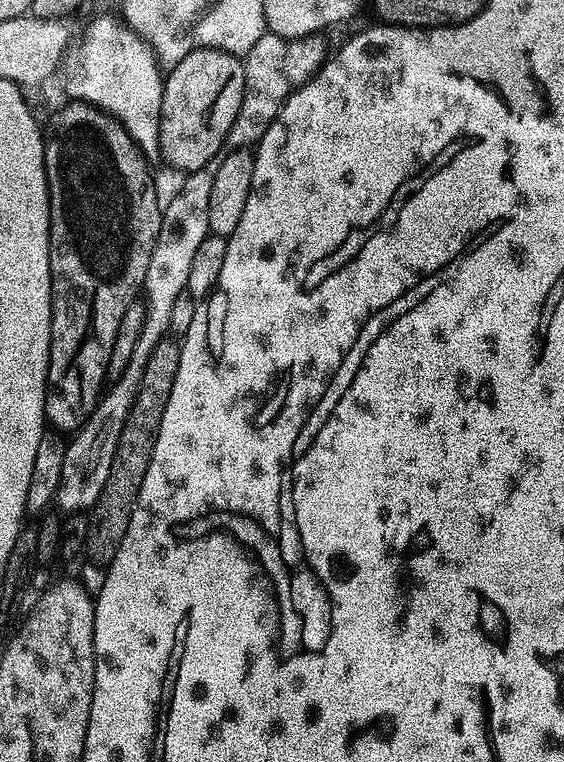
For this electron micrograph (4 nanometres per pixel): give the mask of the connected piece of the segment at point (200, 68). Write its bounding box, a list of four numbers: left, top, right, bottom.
[159,48,243,174]

